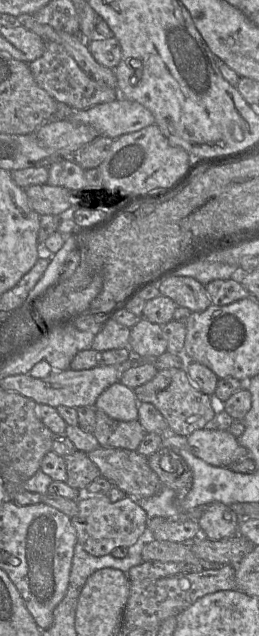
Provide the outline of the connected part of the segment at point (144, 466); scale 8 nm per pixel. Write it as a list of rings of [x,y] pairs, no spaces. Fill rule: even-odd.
[[[99,447],[86,454],[96,464],[101,476],[109,480],[113,486],[121,489],[132,499],[151,497],[163,486],[156,473],[149,466],[147,457],[139,454],[137,451]]]

